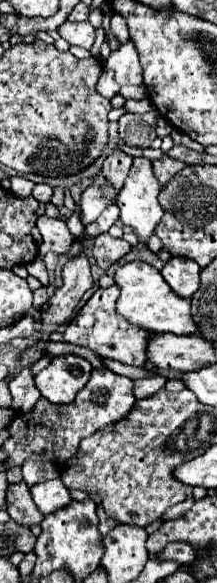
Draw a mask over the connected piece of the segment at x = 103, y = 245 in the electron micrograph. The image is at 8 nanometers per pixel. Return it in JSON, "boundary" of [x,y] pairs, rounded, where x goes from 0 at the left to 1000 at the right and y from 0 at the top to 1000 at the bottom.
{"boundary":[[[493,400],[438,407],[438,417],[429,417],[429,441],[447,448],[447,455],[465,461],[502,461],[539,444],[558,444],[585,431],[604,427],[604,420],[567,410],[530,410]]]}

